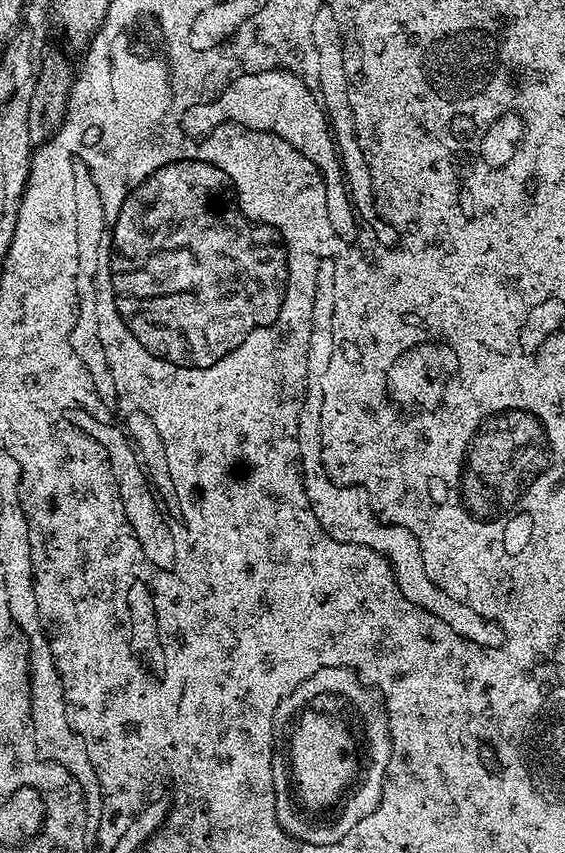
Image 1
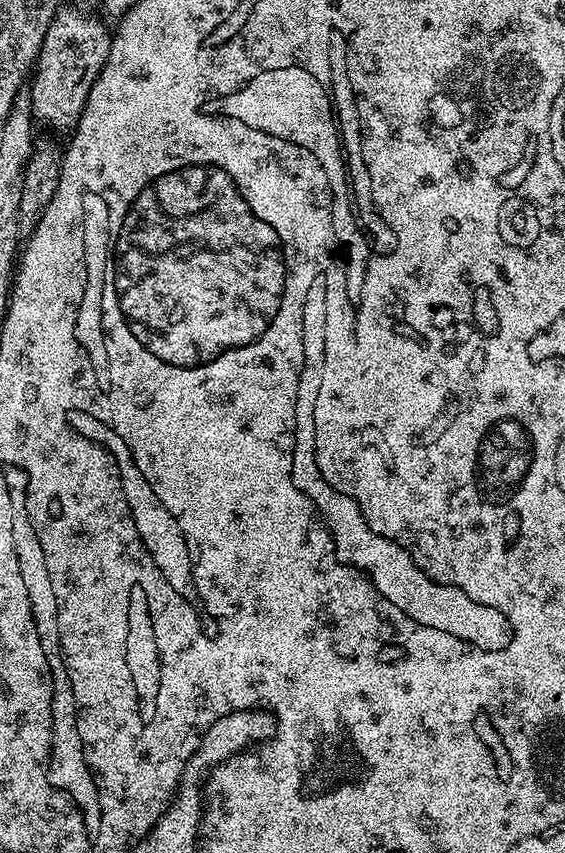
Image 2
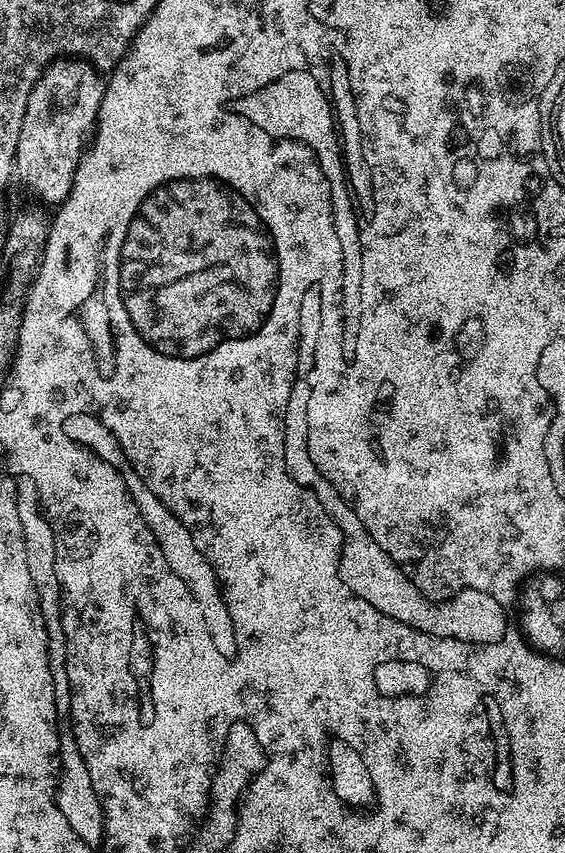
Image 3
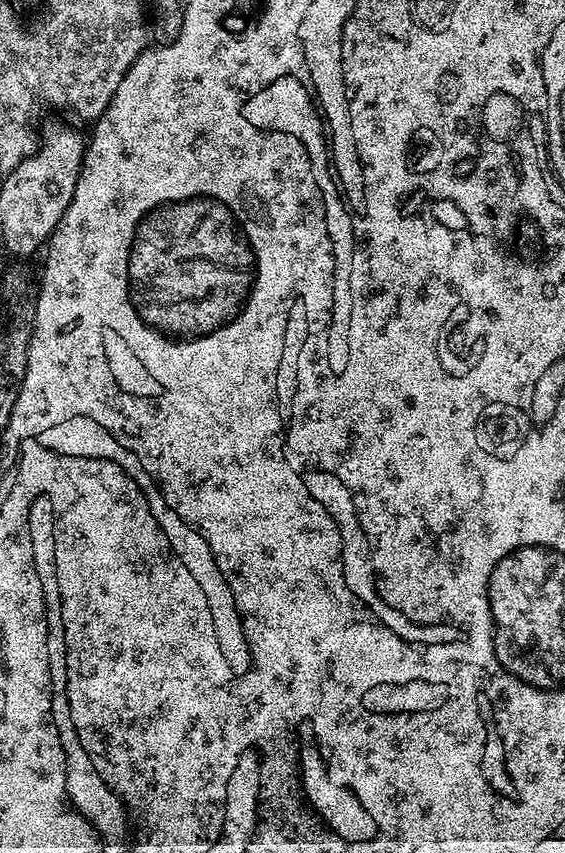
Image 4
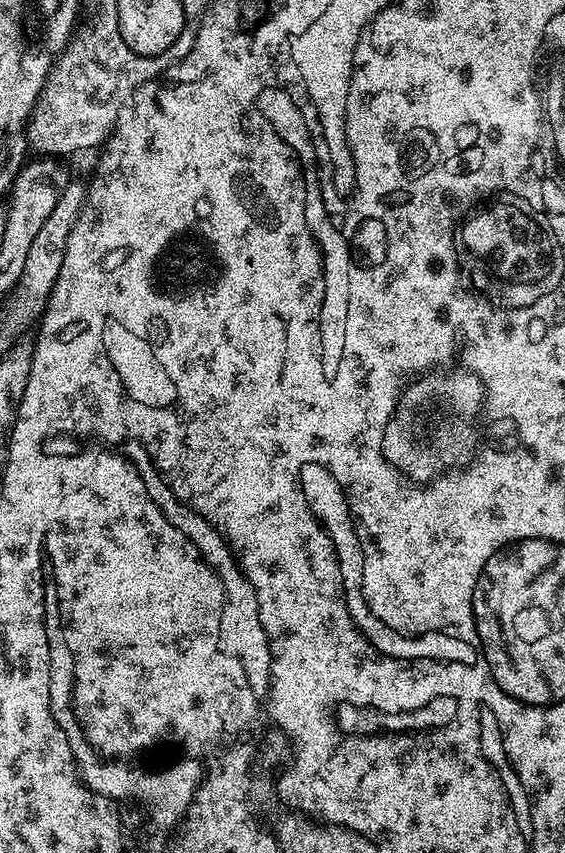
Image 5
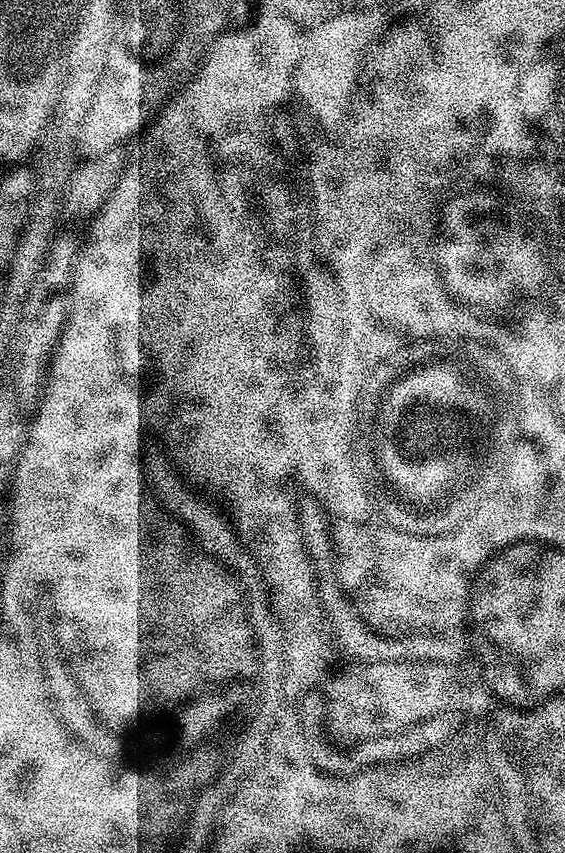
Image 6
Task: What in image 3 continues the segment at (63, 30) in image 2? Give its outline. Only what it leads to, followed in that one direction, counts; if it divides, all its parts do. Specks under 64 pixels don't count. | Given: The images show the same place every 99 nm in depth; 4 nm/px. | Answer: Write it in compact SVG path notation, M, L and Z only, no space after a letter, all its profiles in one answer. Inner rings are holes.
M57 58L48 65L47 70L38 78L38 82L34 86L34 90L30 90L30 98L26 102L26 114L22 114L22 130L18 134L18 150L16 151L16 167L14 169L15 179L24 183L24 188L36 200L41 200L41 205L52 204L51 206L59 206L63 200L70 194L72 183L74 182L74 174L78 170L80 160L83 158L85 151L92 142L92 137L96 135L96 119L100 113L102 106L102 98L104 97L105 77L97 70L93 64L88 63L83 58Z

